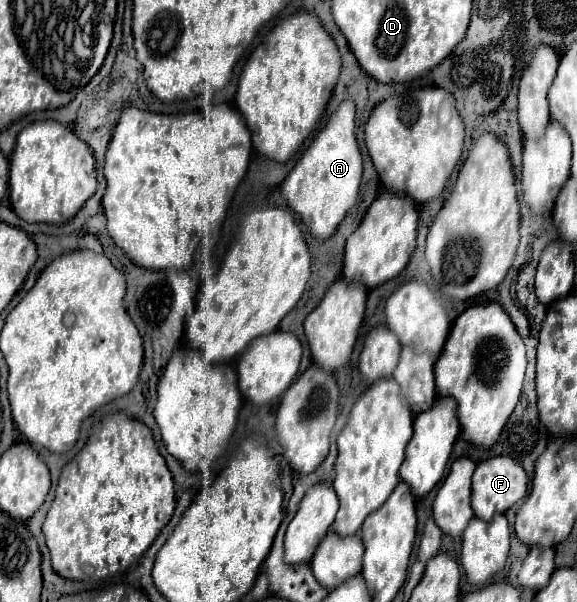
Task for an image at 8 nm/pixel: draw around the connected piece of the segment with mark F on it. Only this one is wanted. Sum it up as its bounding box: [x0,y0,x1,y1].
[471,455,527,521]

